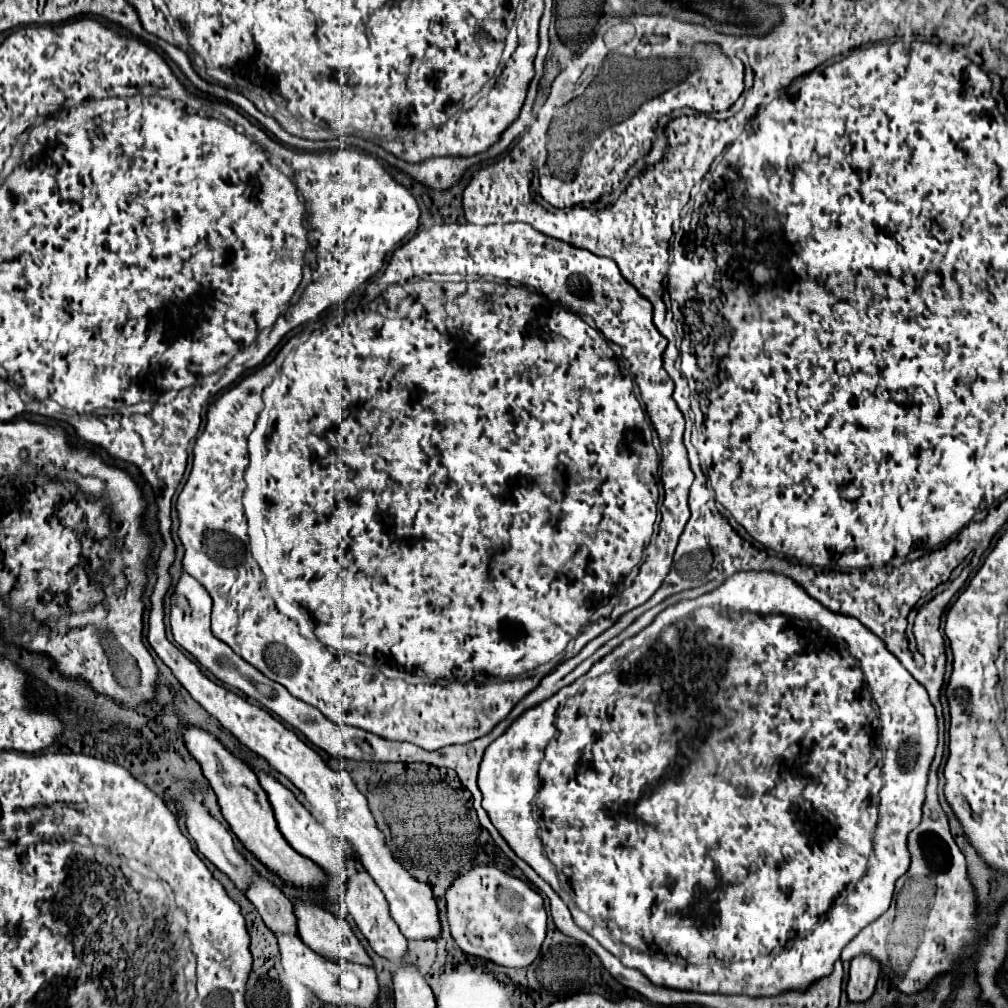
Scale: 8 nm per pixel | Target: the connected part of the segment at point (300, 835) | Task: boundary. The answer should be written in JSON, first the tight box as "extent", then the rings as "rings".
{"extent":[256,772,346,872],"rings":[[[256,772],[258,780],[260,780],[260,786],[264,788],[264,792],[268,794],[268,800],[272,804],[272,810],[274,810],[274,816],[276,816],[276,822],[278,822],[278,830],[282,832],[282,836],[286,838],[286,842],[302,856],[310,858],[312,862],[316,862],[320,868],[324,870],[330,870],[330,872],[340,872],[344,868],[344,860],[346,860],[346,840],[334,840],[314,818],[312,814],[296,800],[296,796],[286,788],[282,786],[274,776],[270,776],[268,772]]]}

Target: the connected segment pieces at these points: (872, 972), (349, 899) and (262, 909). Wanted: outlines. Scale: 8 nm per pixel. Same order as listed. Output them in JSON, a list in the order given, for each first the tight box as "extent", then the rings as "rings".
[{"extent":[848,956,880,1002],"rings":[[[854,956],[850,962],[850,980],[848,980],[848,998],[852,1002],[864,1002],[872,996],[876,980],[880,974],[880,964],[872,956]]]},{"extent":[342,872,406,962],"rings":[[[356,872],[356,874],[348,876],[348,880],[342,886],[344,886],[344,894],[342,894],[344,904],[350,912],[350,916],[354,918],[358,930],[370,942],[372,950],[382,958],[398,962],[406,954],[406,938],[400,934],[396,922],[392,922],[390,912],[388,912],[388,904],[382,896],[382,890],[374,884],[374,880],[368,876],[368,872]]]},{"extent":[246,872,296,932],"rings":[[[256,872],[254,880],[246,888],[246,898],[256,906],[272,932],[296,932],[292,902],[268,878]]]}]

